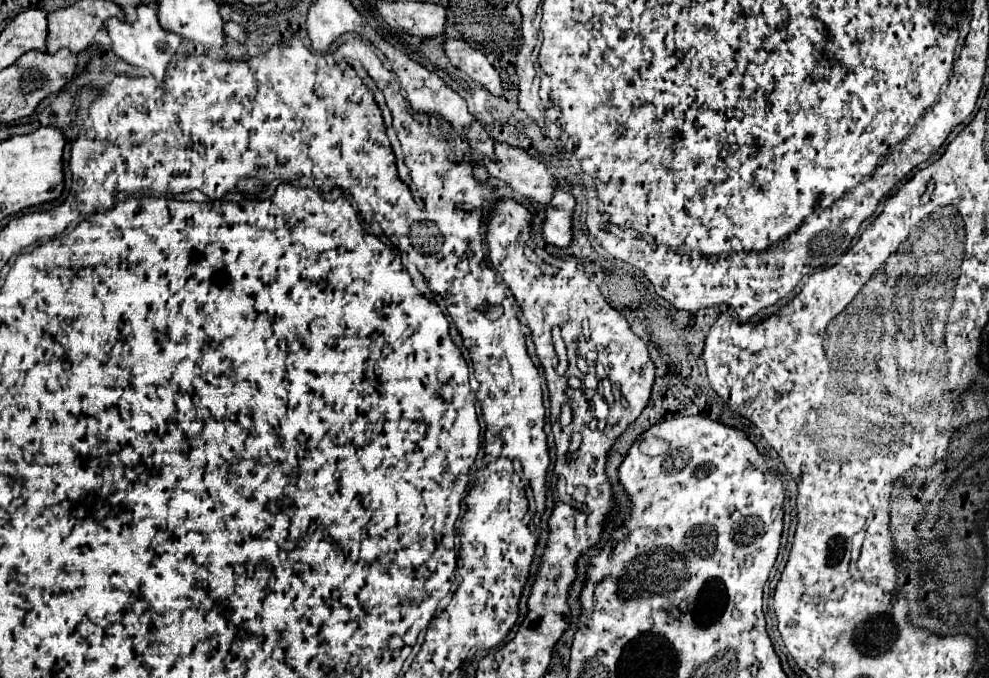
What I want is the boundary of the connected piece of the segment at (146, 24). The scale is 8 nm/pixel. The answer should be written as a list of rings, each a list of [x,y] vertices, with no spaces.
[[[141,5],[137,9],[137,15],[139,15],[139,19],[135,23],[121,23],[115,17],[109,21],[107,31],[109,31],[109,37],[113,39],[113,51],[115,51],[117,57],[121,57],[123,61],[127,61],[129,65],[137,65],[141,69],[149,69],[149,73],[157,81],[163,81],[169,61],[175,57],[175,53],[179,51],[179,47],[185,41],[183,41],[183,37],[177,37],[175,33],[169,33],[167,29],[163,29],[159,25],[157,9],[151,9],[147,5]]]

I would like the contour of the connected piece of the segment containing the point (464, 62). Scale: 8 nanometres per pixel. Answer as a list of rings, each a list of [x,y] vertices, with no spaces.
[[[449,39],[445,43],[445,53],[447,53],[447,57],[451,59],[451,63],[457,69],[461,69],[463,73],[467,73],[477,83],[481,83],[493,95],[497,95],[497,97],[503,95],[501,77],[499,77],[497,69],[489,63],[489,59],[481,51],[469,47],[461,39]]]

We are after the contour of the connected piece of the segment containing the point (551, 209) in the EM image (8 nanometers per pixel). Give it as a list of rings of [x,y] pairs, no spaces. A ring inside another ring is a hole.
[[[557,189],[551,205],[547,205],[547,219],[543,225],[543,239],[555,247],[569,247],[573,239],[573,211],[575,199],[571,193]]]

